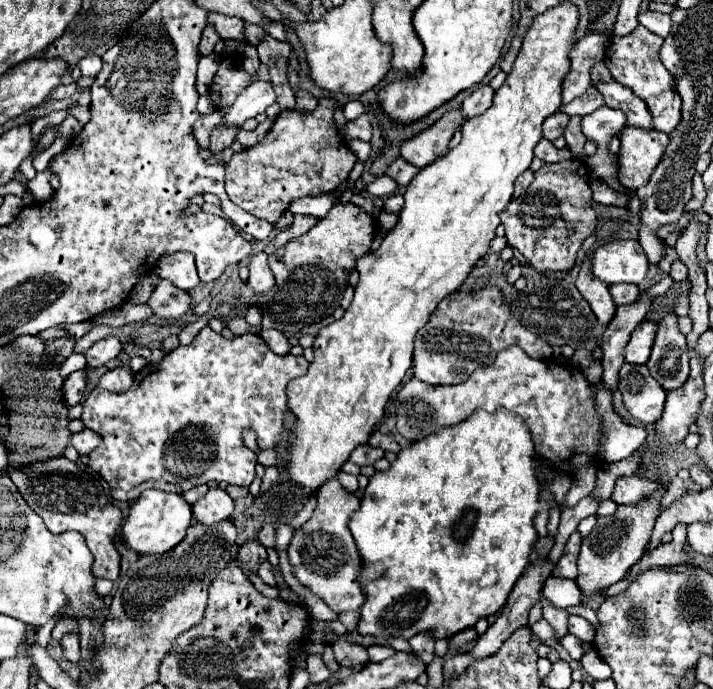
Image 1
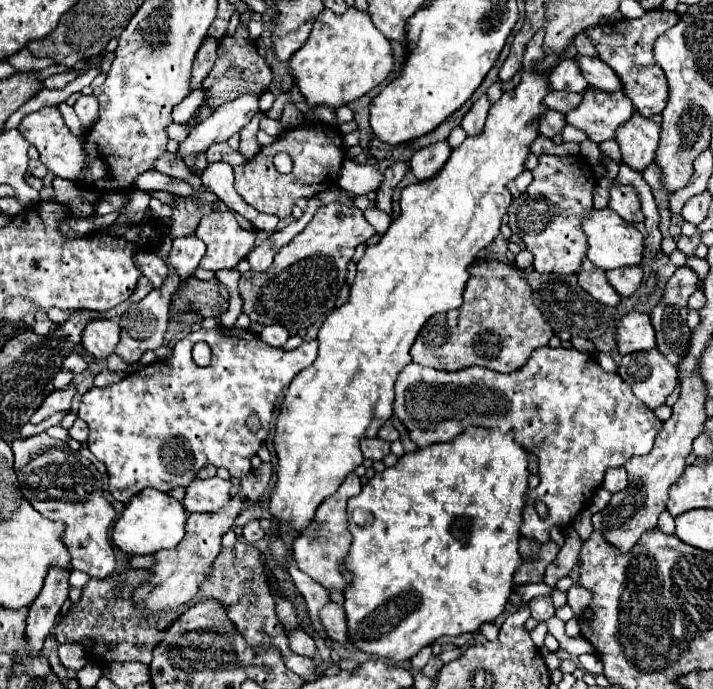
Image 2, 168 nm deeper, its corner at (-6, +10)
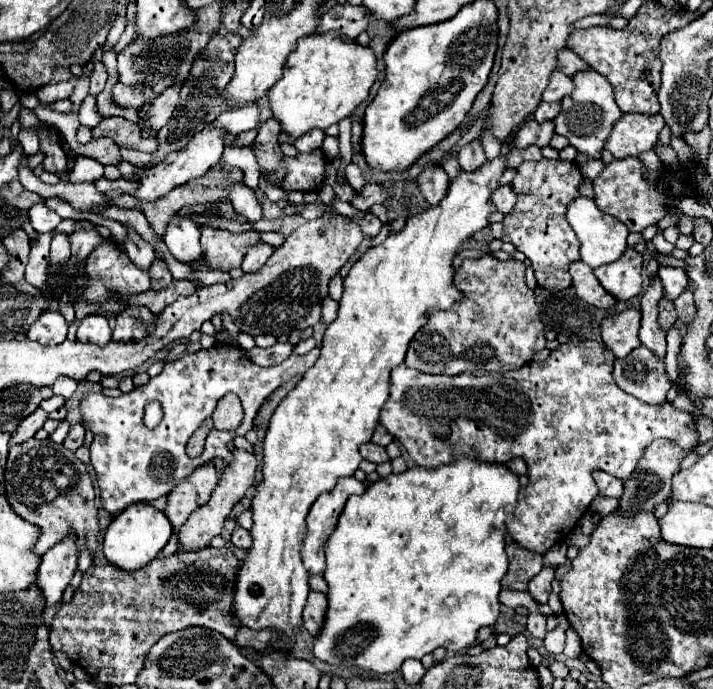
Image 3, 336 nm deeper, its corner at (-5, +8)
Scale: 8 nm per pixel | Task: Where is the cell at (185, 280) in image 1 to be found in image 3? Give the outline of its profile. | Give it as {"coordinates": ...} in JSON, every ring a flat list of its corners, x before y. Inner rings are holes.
{"coordinates":[[174,218,164,234,164,242,178,262,192,264,202,258,198,226,190,218]]}

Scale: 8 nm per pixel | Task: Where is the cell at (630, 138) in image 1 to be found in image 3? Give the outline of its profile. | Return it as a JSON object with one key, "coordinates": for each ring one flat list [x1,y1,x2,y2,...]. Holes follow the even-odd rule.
{"coordinates":[[624,114,606,140,606,150,614,154,614,158,640,156,646,150,652,150,658,142,658,134,664,128,664,120,660,114]]}

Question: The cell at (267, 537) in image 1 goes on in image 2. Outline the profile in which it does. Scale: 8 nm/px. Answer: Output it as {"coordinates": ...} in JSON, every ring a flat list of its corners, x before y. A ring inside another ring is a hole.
{"coordinates":[[253,520,253,522,249,522,249,524,243,528,243,538,245,538,245,542,249,542,249,544,261,540,263,536,265,536,265,532,261,530,259,520]]}

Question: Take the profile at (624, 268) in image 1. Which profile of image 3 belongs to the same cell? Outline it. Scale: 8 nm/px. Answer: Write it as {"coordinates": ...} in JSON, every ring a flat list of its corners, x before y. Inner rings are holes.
{"coordinates":[[578,196,570,206,568,206,568,212,566,212,566,218,572,226,572,230,576,232,578,240,580,240,580,258,584,264,588,264,590,268,598,268,598,266,604,266,604,264,612,264,616,262,626,246,628,246,628,234,630,230,618,222,614,216,602,212,592,198,586,198,586,196]]}

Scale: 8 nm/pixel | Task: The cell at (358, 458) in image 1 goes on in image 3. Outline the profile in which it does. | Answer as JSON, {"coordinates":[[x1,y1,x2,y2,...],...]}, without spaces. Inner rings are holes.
{"coordinates":[[374,442,362,444,362,446,360,446,360,454,362,454,364,460,374,462,374,464,380,464,380,462,388,462,388,460,390,460,386,448,384,448,384,446,378,446,378,444,374,444]]}

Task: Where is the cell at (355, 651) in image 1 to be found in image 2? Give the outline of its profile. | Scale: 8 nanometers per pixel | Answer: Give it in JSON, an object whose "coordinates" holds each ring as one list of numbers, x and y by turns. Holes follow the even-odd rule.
{"coordinates":[[329,602,319,610,319,620,325,626,325,632,331,640,345,644,347,642,347,624,343,616,343,606]]}

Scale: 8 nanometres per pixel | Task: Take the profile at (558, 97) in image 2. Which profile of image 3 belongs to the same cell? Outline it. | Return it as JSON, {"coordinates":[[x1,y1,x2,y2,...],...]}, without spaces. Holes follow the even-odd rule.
{"coordinates":[[540,102,540,106,538,106,534,118,536,118,538,122,554,120,560,110,562,110,562,104,560,104,560,102]]}

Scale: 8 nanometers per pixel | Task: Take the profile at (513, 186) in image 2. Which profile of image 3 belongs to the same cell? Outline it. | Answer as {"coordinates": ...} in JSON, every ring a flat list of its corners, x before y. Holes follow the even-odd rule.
{"coordinates":[[510,184,496,188,496,190,492,192,492,202,498,204,498,210,500,210,500,212,508,214,508,212,514,208,514,204,516,204,516,194,514,194,514,190,510,188]]}

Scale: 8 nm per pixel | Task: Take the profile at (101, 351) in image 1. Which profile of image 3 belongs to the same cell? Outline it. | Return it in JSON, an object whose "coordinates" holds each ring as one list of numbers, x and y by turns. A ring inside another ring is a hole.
{"coordinates":[[86,316,82,320,82,324,78,326,78,332,76,332,76,338,80,342,88,342,88,344,108,344,112,340,112,330,108,326,108,320,104,316]]}

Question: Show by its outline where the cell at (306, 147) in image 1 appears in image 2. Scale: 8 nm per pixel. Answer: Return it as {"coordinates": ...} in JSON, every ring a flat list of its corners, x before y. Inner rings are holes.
{"coordinates":[[305,124,295,130,289,130,283,136,277,136,277,140,271,146,261,148,259,154,247,164,235,166,235,188,245,198,245,202,249,202,255,210,273,214,277,218,287,218,291,216,291,208,295,200,315,196,337,180,341,162,343,162,343,150,341,150,341,138,337,130,325,128,321,124],[277,152,287,152,291,156,293,160,291,174,279,174,275,170,273,156]]}

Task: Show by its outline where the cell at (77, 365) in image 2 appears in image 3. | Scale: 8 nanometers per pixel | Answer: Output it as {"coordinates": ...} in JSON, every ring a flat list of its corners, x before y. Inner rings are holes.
{"coordinates":[[60,376,60,378,52,384,52,390,54,390,54,394,60,394,60,396,64,396,64,398,70,398,70,396,74,394,76,386,78,386,78,382,76,382,76,380,70,380,70,376]]}

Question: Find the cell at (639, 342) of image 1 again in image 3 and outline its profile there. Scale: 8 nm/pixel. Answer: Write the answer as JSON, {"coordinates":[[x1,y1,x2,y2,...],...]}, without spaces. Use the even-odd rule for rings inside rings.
{"coordinates":[[624,310,620,314,608,316,602,320,600,326,602,326,602,340,616,358,628,356,634,348,642,344,638,338,638,330,640,330,638,310]]}

